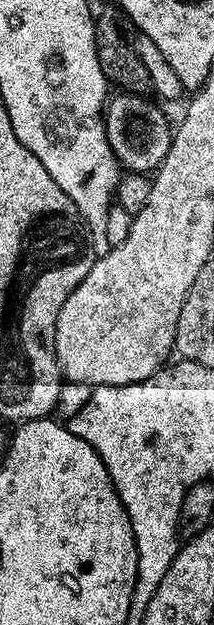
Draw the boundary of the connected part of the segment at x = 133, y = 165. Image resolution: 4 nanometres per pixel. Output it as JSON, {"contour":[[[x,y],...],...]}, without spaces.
{"contour":[[[122,91],[115,94],[105,106],[109,147],[115,152],[116,161],[127,173],[150,174],[159,168],[169,151],[173,136],[172,126],[167,126],[166,115],[146,96]]]}

